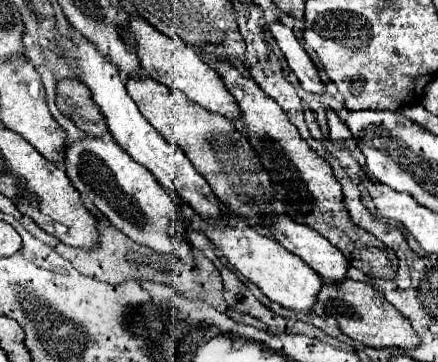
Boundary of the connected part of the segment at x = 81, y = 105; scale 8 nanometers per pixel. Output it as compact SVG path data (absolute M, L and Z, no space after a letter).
M61 79L57 83L57 105L63 115L71 117L79 129L97 137L109 133L99 107L91 101L91 91L77 79Z

